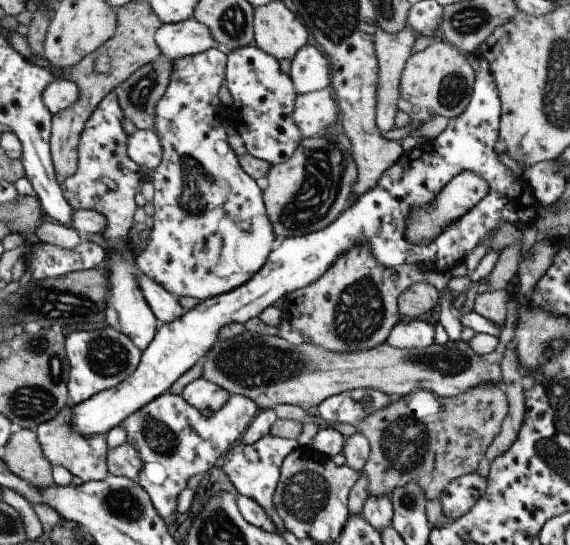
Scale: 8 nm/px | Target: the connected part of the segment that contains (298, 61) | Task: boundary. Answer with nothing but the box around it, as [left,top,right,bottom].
[290,45,331,95]

